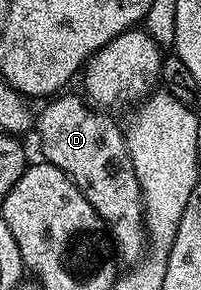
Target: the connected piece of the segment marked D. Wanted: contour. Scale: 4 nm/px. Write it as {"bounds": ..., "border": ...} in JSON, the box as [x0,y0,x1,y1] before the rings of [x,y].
{"bounds":[36,94,146,264],"border":[[[65,94],[51,97],[45,103],[47,106],[43,108],[42,115],[39,118],[37,115],[36,130],[38,126],[38,142],[42,145],[41,157],[60,168],[60,172],[64,172],[73,180],[76,188],[80,188],[84,200],[92,204],[92,208],[102,217],[102,223],[110,231],[117,257],[126,264],[136,263],[146,251],[146,215],[142,209],[142,189],[140,182],[136,180],[136,168],[132,168],[123,127],[118,127],[106,115],[109,113],[91,106],[85,97],[78,95],[77,98],[74,94]]]}

